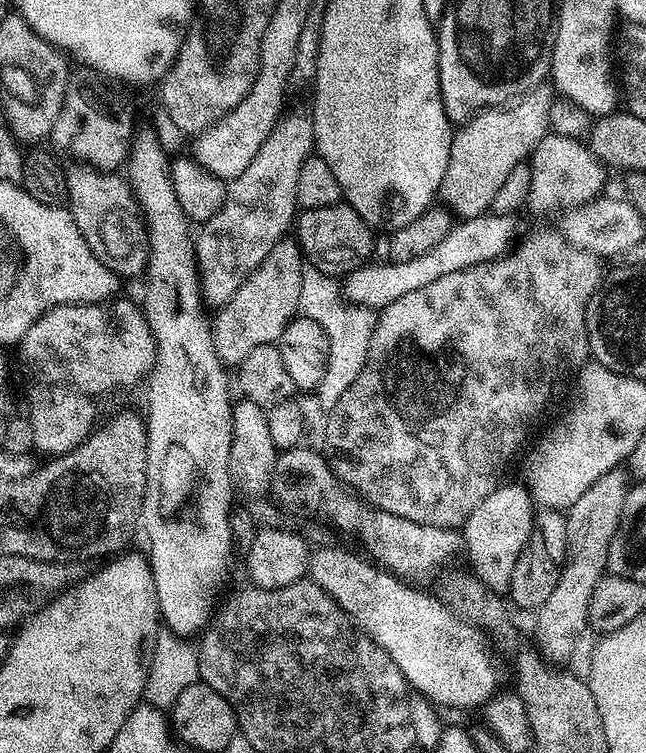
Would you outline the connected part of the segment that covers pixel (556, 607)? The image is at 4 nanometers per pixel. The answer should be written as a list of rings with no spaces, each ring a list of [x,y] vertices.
[[[613,470],[602,474],[578,502],[574,502],[566,509],[566,554],[564,555],[564,565],[560,567],[560,577],[558,586],[546,598],[546,602],[541,604],[536,616],[536,644],[539,655],[543,657],[549,665],[564,666],[572,656],[572,651],[576,648],[576,643],[580,640],[580,635],[588,628],[588,611],[590,610],[590,594],[594,594],[594,586],[608,572],[608,555],[610,554],[610,542],[614,542],[614,534],[620,525],[620,519],[624,513],[624,500],[628,496],[629,485],[624,484],[625,473],[620,470]]]

